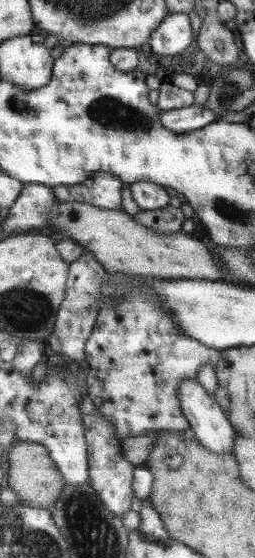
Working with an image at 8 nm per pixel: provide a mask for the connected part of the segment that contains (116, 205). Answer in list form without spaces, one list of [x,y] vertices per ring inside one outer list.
[[[105,171],[94,172],[81,187],[56,188],[56,198],[66,203],[88,203],[104,209],[122,209],[123,181],[115,174]]]

